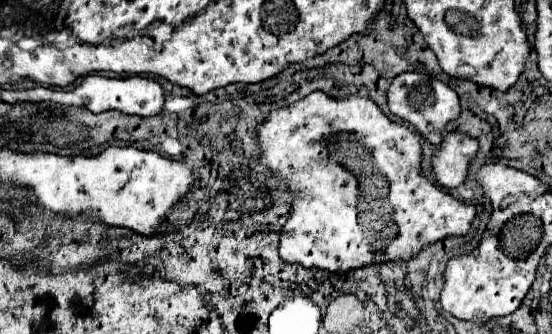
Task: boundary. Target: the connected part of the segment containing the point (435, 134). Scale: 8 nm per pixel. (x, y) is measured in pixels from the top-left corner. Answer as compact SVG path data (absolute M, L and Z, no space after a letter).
M402 73L396 79L392 79L388 89L388 105L394 115L398 115L402 121L410 123L422 137L426 137L430 143L440 145L446 133L446 125L460 115L460 99L458 93L448 87L446 83L424 75L424 73Z

